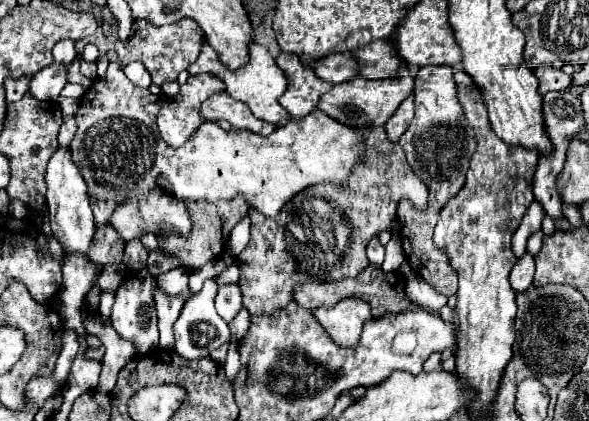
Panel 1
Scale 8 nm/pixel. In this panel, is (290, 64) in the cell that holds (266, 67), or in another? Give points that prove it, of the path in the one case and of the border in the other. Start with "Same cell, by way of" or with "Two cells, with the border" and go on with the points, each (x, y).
Two cells, with the border (275, 58), (278, 67), (284, 72), (288, 80), (288, 88), (278, 101), (286, 109), (287, 114), (291, 115), (291, 120)

